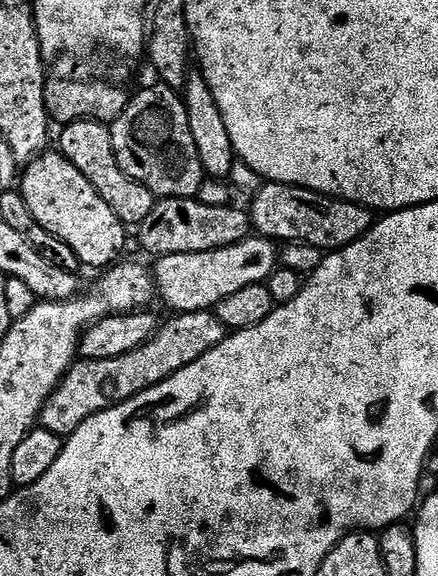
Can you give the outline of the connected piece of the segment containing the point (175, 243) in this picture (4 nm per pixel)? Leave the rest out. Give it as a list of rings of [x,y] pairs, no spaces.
[[[164,198],[140,224],[140,244],[152,258],[170,254],[202,254],[234,246],[253,235],[252,217],[228,204],[208,205],[199,198]]]

